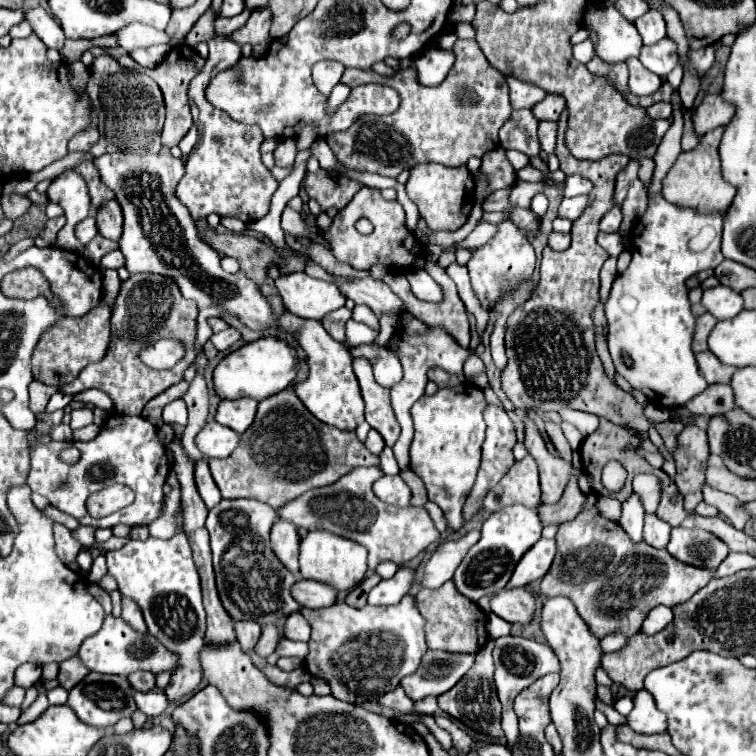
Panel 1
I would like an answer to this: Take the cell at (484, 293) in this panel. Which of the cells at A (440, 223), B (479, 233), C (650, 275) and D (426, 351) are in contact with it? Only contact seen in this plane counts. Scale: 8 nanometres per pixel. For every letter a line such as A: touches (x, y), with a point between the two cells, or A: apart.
A: apart
B: touches (489, 239)
C: apart
D: apart

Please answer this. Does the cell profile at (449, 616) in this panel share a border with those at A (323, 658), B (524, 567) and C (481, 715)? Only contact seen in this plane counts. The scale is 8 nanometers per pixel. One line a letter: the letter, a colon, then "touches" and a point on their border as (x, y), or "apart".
A: touches (423, 618)
B: apart
C: touches (481, 647)

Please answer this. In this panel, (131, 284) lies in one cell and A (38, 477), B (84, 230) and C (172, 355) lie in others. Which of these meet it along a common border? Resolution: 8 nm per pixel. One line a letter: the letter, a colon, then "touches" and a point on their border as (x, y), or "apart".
A: touches (127, 414)
B: apart
C: touches (156, 340)

